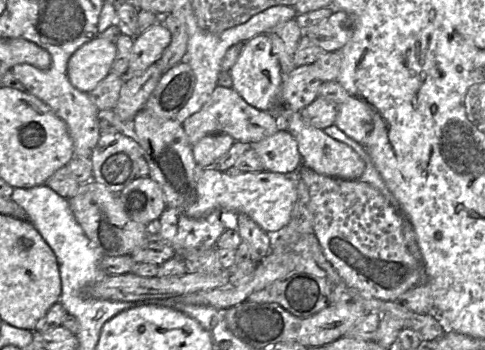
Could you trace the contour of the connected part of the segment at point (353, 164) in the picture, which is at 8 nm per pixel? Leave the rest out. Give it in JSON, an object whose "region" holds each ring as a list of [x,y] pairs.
{"region":[[[301,112],[293,114],[290,119],[281,123],[281,128],[286,128],[296,139],[302,164],[321,175],[357,180],[365,170],[365,163],[360,156],[348,145],[329,137],[323,130],[307,124]]]}

